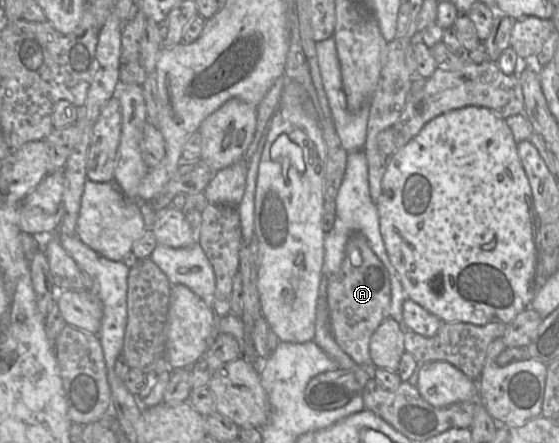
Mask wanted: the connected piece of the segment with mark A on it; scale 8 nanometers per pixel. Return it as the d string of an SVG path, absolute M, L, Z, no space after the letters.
M353 234L346 246L345 258L341 268L334 274L326 274L328 280L327 301L331 330L339 347L360 367L370 371L375 367L370 357L371 336L383 320L390 317L391 283L387 268L369 246L362 234Z

